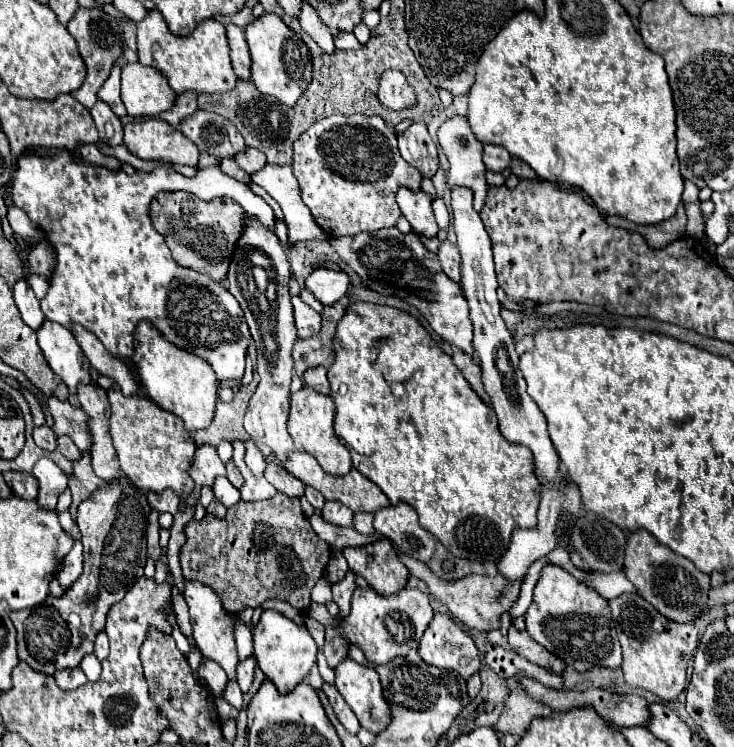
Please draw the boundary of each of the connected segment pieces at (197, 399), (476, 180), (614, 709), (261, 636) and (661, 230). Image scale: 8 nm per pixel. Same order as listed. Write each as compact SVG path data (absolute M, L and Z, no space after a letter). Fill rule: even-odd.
M140 321L134 329L132 361L138 369L140 383L146 389L148 397L162 409L178 415L188 431L200 431L210 425L214 417L214 403L218 399L218 381L204 359L176 345L170 345L170 341L158 329L154 329L150 321Z
M452 117L448 121L444 121L438 129L438 141L450 161L450 169L448 169L448 179L446 179L446 185L452 189L452 187L470 187L474 191L474 209L480 211L482 205L484 205L484 199L486 199L486 193L488 193L488 183L484 179L484 171L486 171L486 165L482 163L482 143L470 133L470 125L466 121L466 117Z
M518 675L524 689L538 701L546 703L552 707L552 711L568 711L572 707L584 707L584 705L592 705L604 719L608 719L610 723L618 725L620 729L622 727L644 727L650 719L650 711L648 711L648 701L644 697L638 697L638 695L618 695L618 693L612 693L612 691L606 691L606 689L588 689L588 691L572 691L572 693L566 693L566 691L556 691L556 689L548 689L544 687L542 683L526 677L526 675Z
M264 611L260 623L252 629L252 635L254 635L254 657L264 675L272 679L272 683L280 693L292 691L316 663L318 647L308 629L296 625L278 611Z
M683 203L678 206L676 217L670 217L656 225L637 225L624 217L608 217L608 223L644 235L652 249L660 249L686 233L686 213Z

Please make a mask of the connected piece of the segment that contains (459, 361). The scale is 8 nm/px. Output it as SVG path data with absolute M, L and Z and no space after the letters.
M454 349L452 353L452 361L454 365L460 369L460 373L466 377L466 381L470 383L470 387L478 393L478 397L486 403L490 403L490 399L486 397L486 391L482 389L482 371L480 371L480 365L474 363L468 355L464 355L460 349Z

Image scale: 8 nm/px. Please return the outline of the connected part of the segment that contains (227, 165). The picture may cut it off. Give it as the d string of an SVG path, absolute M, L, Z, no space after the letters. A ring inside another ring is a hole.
M222 159L222 163L220 163L220 171L224 171L226 175L230 175L230 177L242 181L244 185L250 185L250 181L252 181L250 175L244 173L244 171L238 167L238 163L236 163L234 159Z

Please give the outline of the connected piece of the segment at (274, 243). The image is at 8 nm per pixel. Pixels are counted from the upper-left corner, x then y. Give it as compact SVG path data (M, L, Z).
M256 217L248 219L248 225L238 241L234 259L228 271L228 291L234 293L236 301L244 311L244 319L250 325L252 339L258 347L258 375L260 383L256 393L248 403L248 413L244 417L244 429L254 441L266 443L272 453L282 459L294 449L294 441L286 431L288 409L290 409L290 377L294 373L290 361L290 349L296 341L296 327L288 293L290 263L286 251L274 233L264 229Z

